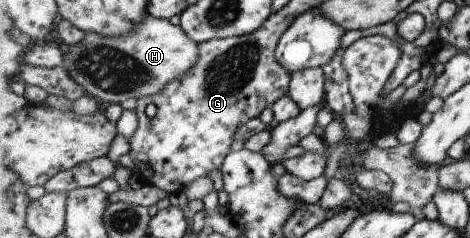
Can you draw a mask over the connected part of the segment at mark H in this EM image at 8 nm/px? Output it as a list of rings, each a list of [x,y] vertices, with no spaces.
[[[151,16],[127,35],[108,37],[99,33],[86,33],[86,37],[79,44],[69,47],[68,52],[64,54],[65,68],[85,92],[98,97],[103,106],[113,102],[125,102],[129,98],[140,101],[142,98],[155,96],[174,81],[183,79],[199,62],[199,43],[190,39],[188,32],[185,32],[180,24],[171,24],[166,18]]]

